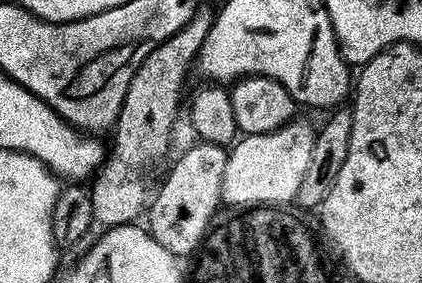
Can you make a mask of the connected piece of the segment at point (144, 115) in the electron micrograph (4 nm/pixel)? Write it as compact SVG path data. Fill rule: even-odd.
M191 20L166 41L154 45L151 53L143 59L138 70L132 75L127 93L124 95L123 105L120 107L118 122L112 129L114 149L112 145L102 168L93 178L94 186L90 185L88 189L91 199L92 229L95 234L107 233L109 229L117 225L137 222L138 216L141 213L143 216L147 212L152 200L152 185L150 189L149 183L146 182L146 175L150 171L150 166L165 155L166 148L170 145L170 132L173 131L174 120L178 117L178 104L182 101L182 84L186 81L186 72L189 71L190 64L199 56L209 30L210 24L207 20Z

